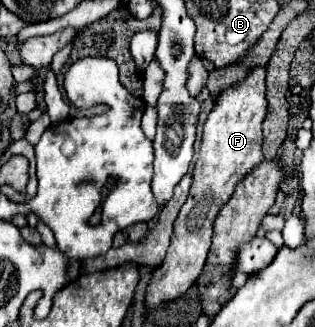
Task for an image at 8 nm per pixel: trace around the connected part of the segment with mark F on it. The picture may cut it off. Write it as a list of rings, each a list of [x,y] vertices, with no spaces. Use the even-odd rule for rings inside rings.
[[[256,67],[236,87],[230,87],[214,103],[208,121],[204,123],[204,137],[200,143],[198,161],[192,171],[192,185],[186,203],[182,205],[176,221],[172,243],[164,261],[156,267],[146,287],[146,309],[160,307],[182,297],[202,273],[206,255],[210,251],[210,239],[214,233],[214,219],[222,205],[232,197],[234,187],[262,161],[262,121],[266,115],[266,69]]]

